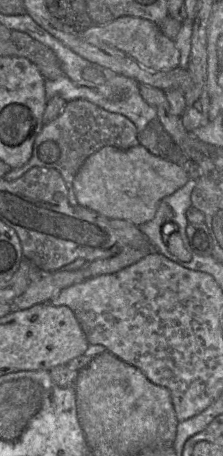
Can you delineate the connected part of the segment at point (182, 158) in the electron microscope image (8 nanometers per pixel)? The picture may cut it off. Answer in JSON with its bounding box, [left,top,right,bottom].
[137,116,200,181]

